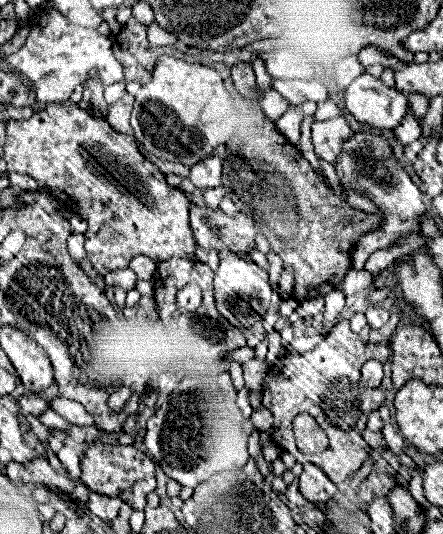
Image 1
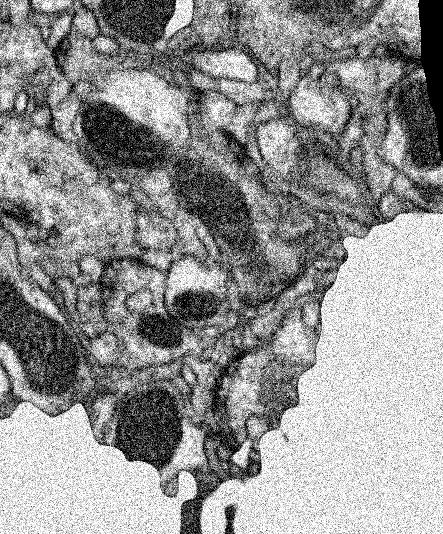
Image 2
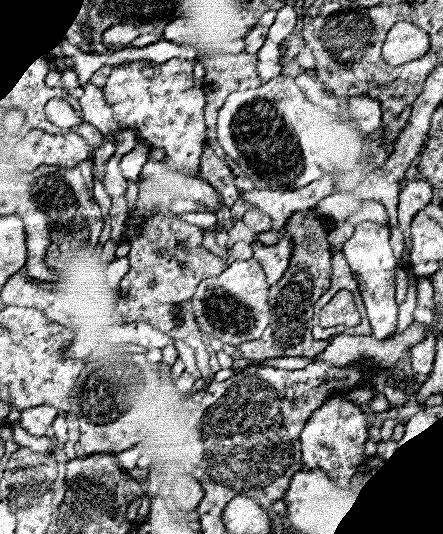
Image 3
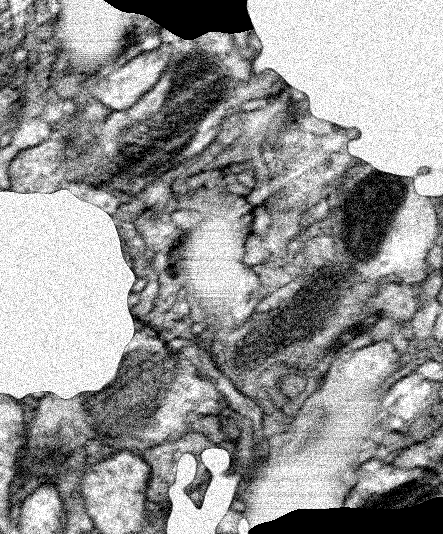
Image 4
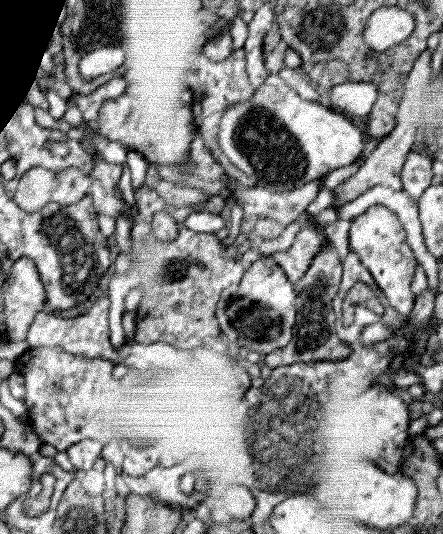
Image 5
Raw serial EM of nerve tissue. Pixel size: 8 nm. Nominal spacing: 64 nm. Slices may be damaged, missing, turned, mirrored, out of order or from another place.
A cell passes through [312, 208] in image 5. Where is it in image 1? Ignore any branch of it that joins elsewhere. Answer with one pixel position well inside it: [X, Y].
[329, 109]

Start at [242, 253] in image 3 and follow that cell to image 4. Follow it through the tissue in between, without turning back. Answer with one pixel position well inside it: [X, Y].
[271, 279]

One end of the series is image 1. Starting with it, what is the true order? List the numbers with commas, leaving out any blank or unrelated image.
1, 2, 4, 3, 5

